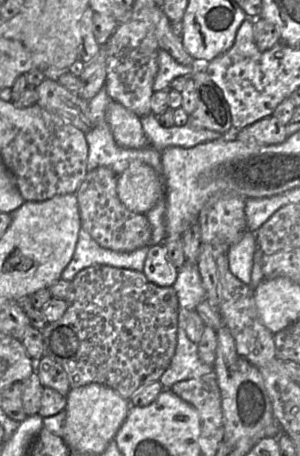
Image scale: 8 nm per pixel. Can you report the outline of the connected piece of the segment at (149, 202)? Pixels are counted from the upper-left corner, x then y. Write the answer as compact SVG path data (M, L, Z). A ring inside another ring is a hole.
M134 162L119 175L117 193L128 210L146 214L163 200L165 184L151 166Z

